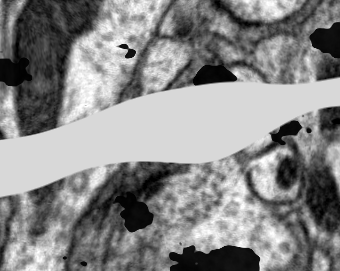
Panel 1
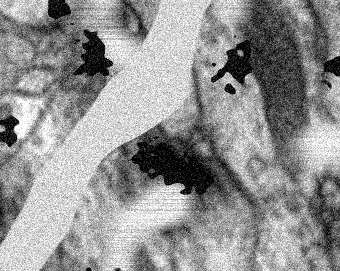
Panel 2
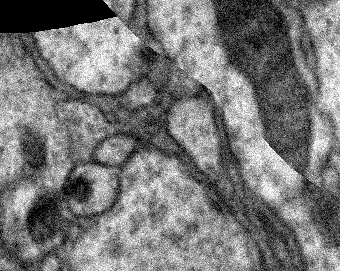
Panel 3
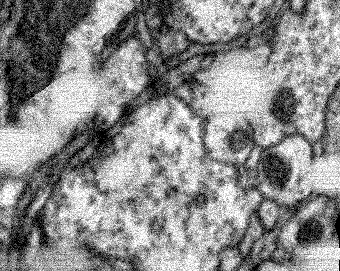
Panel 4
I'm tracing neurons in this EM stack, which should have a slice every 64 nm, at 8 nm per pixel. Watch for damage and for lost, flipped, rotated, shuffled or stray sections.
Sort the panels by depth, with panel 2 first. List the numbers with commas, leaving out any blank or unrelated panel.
2, 1, 3, 4

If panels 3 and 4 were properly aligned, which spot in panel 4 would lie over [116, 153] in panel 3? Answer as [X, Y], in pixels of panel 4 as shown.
[200, 101]

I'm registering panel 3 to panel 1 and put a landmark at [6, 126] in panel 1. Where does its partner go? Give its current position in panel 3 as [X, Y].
[321, 150]

